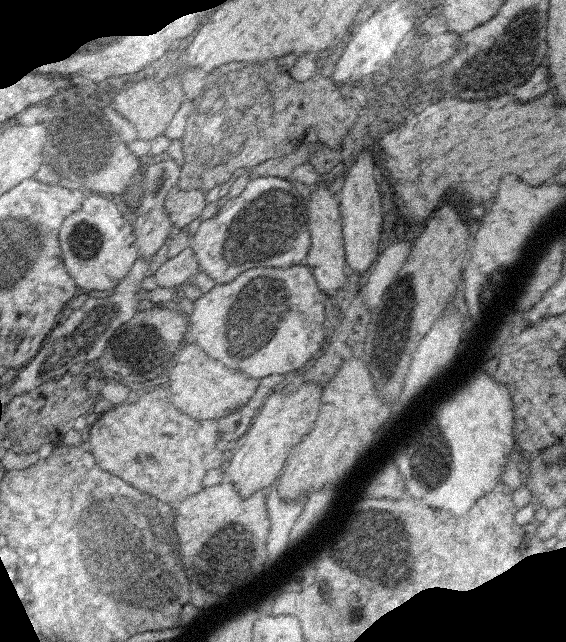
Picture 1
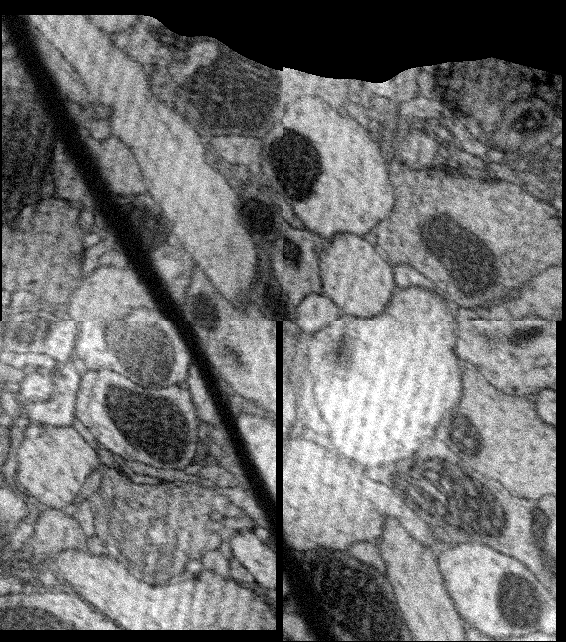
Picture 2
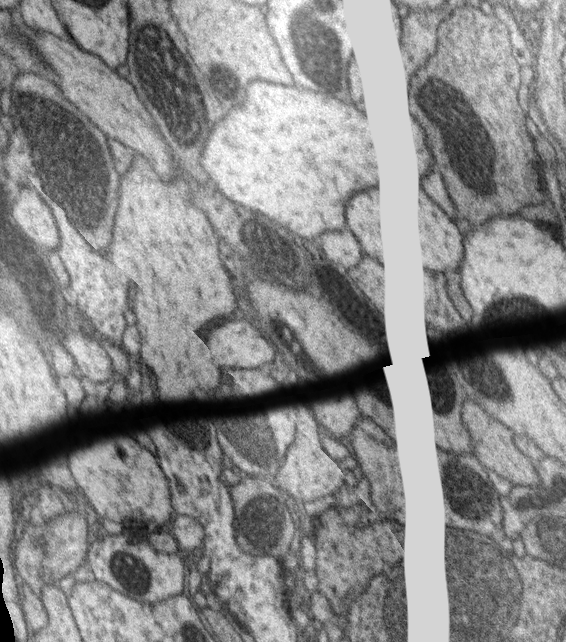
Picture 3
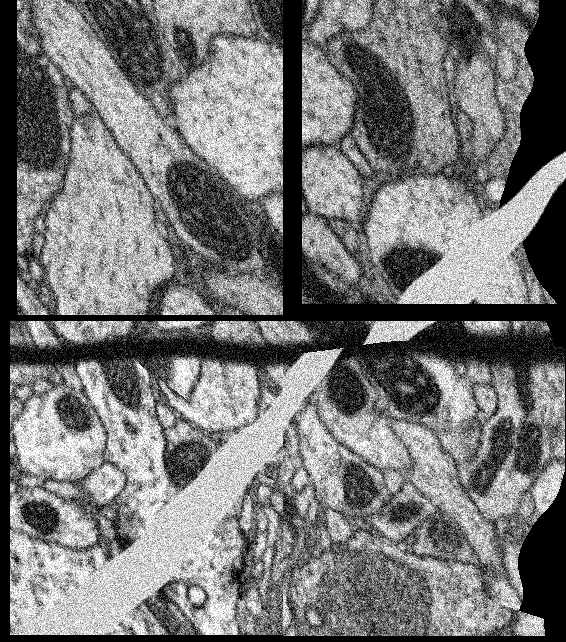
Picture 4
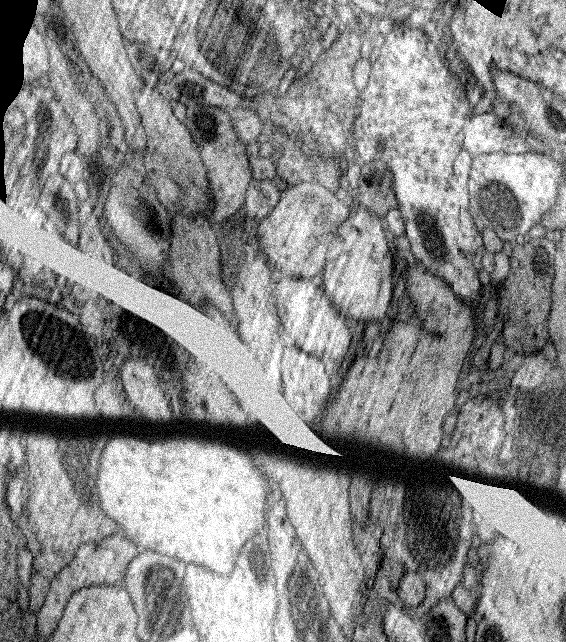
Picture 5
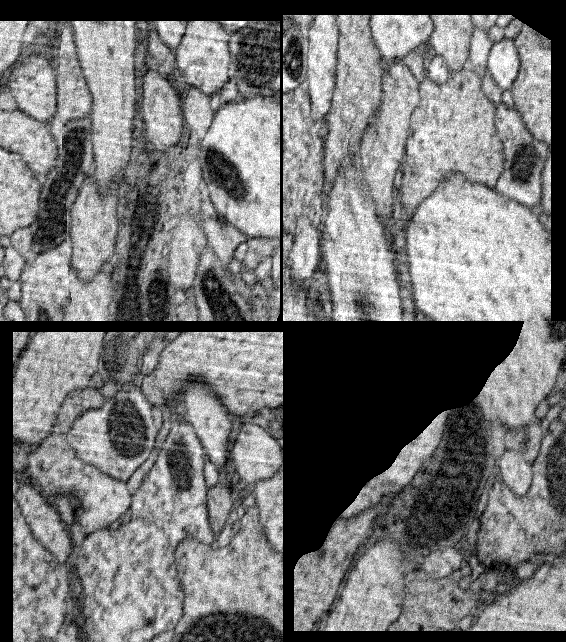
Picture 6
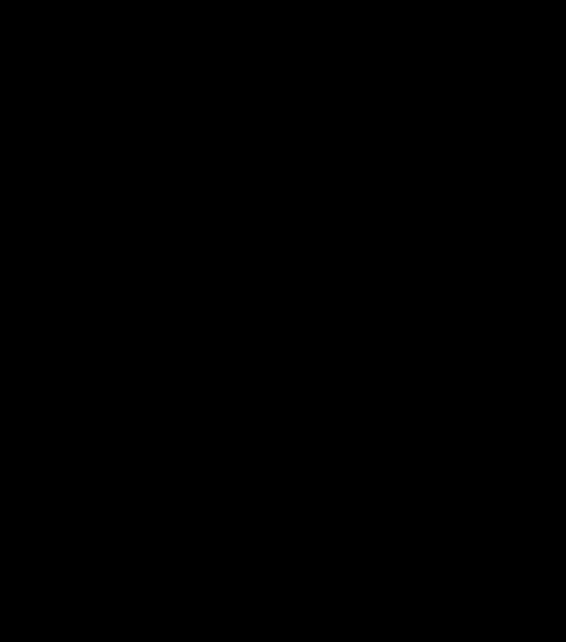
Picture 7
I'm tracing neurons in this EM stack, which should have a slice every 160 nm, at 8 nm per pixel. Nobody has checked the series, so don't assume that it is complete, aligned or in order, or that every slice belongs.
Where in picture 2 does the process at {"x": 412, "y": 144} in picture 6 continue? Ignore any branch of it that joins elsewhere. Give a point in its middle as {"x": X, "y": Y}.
{"x": 500, "y": 434}

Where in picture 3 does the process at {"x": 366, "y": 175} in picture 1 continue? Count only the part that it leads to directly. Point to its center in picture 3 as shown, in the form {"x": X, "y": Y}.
{"x": 234, "y": 344}

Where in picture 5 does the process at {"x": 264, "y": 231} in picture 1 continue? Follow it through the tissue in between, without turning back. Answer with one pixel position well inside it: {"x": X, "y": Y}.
{"x": 414, "y": 119}

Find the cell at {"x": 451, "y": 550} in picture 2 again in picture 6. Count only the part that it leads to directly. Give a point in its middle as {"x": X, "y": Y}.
{"x": 401, "y": 22}

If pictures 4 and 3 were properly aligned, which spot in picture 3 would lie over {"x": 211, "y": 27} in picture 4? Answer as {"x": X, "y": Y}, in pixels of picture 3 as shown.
{"x": 242, "y": 72}

